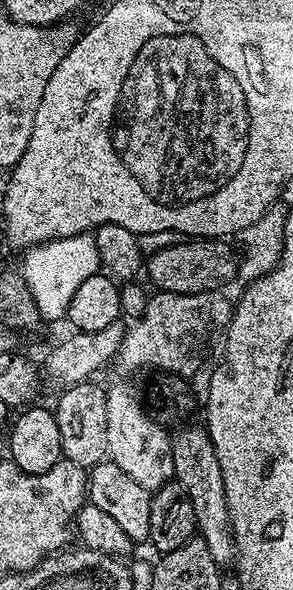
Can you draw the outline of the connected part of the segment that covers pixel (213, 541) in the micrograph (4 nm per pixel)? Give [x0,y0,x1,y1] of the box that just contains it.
[171,425,236,567]

